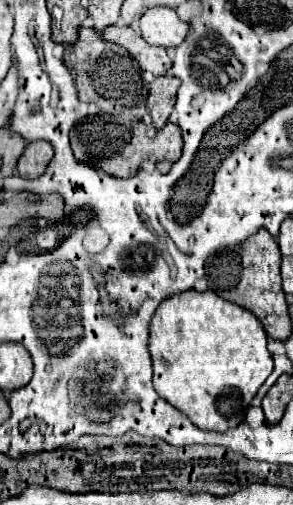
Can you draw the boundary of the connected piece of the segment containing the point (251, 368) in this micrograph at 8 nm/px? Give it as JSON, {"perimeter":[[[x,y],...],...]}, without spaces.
{"perimeter":[[[185,291],[159,305],[151,321],[149,349],[153,359],[155,391],[205,431],[227,431],[237,427],[251,405],[251,399],[273,371],[263,325],[247,309],[221,299],[215,291]]]}

